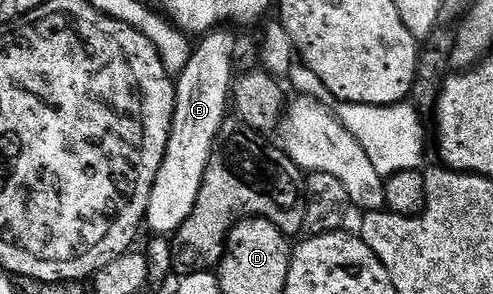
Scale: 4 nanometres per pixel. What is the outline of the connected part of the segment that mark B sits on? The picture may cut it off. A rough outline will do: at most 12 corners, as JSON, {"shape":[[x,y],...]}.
{"shape":[[218,29],[176,76],[145,214],[172,236],[195,209],[227,118],[237,39]]}

